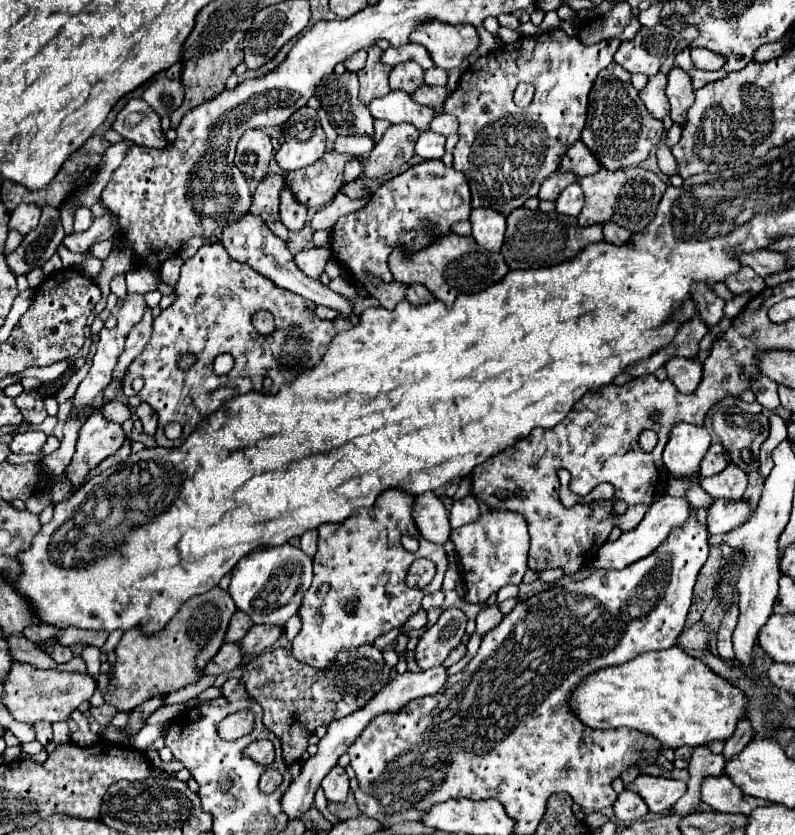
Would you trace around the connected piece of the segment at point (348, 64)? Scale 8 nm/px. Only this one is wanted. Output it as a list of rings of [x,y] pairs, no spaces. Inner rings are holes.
[[[357,50],[351,58],[347,58],[343,64],[349,72],[359,72],[363,66],[365,66],[365,60],[367,60],[367,52],[365,50]]]

